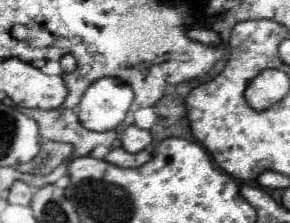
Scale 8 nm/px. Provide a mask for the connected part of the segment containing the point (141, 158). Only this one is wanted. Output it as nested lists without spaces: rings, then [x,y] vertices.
[[[116,148],[116,150],[110,150],[104,160],[110,162],[110,164],[116,164],[120,168],[138,168],[142,164],[146,164],[148,160],[152,158],[152,154],[148,150],[142,150],[142,152],[136,152],[136,154],[130,154],[126,152],[124,148]]]

